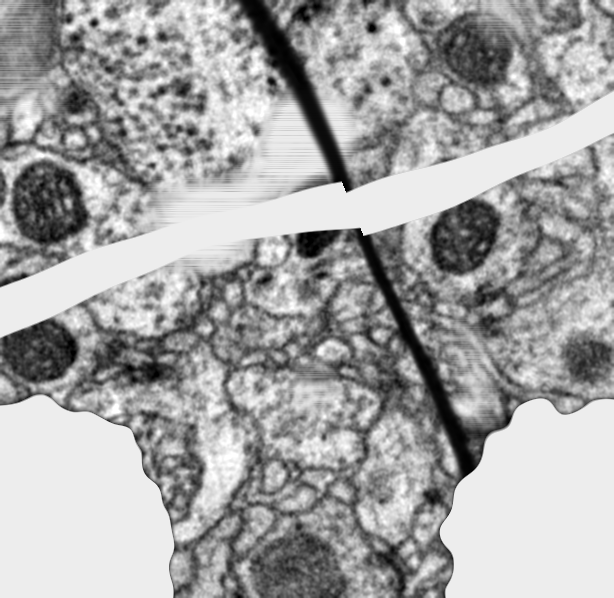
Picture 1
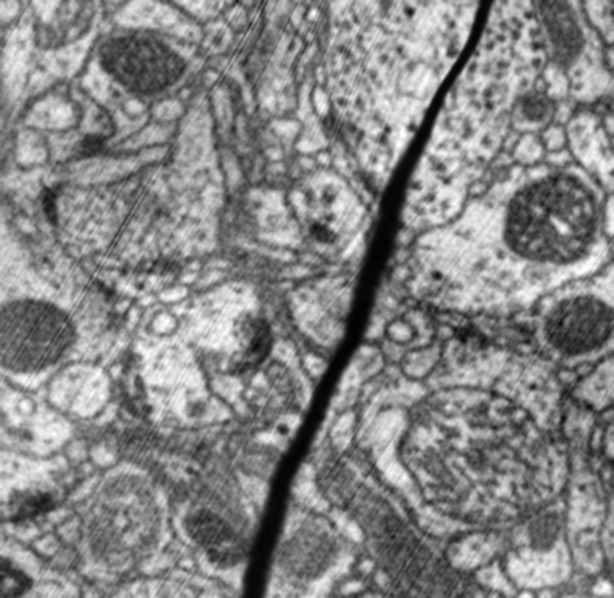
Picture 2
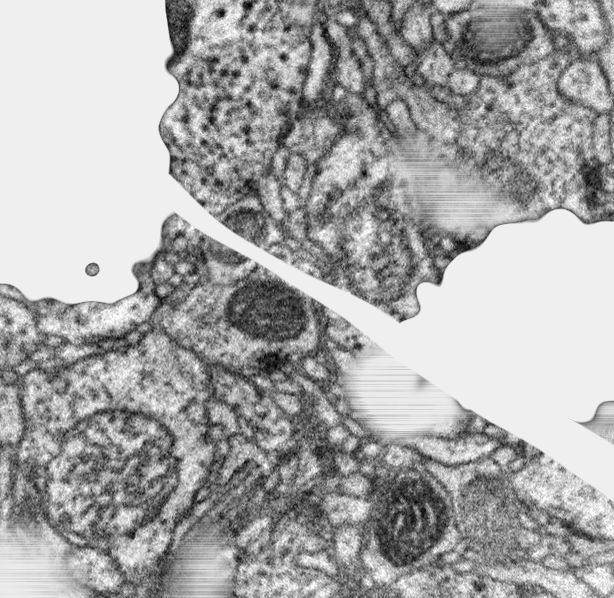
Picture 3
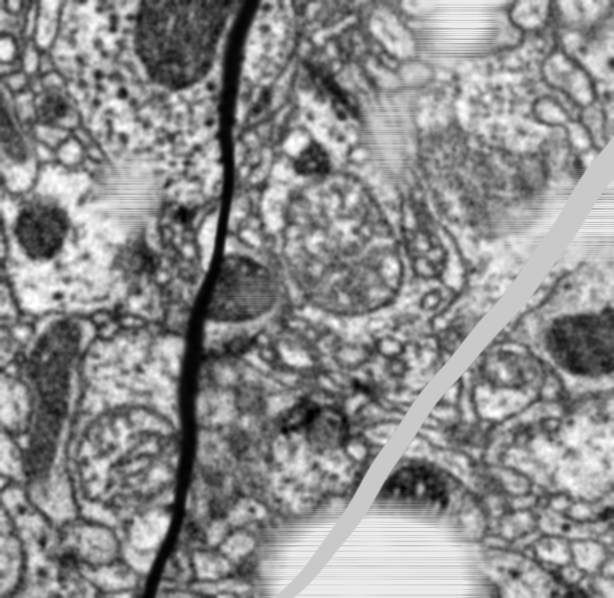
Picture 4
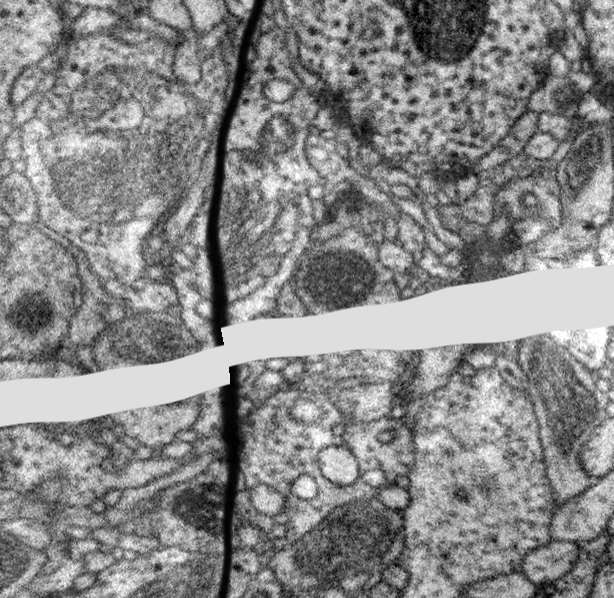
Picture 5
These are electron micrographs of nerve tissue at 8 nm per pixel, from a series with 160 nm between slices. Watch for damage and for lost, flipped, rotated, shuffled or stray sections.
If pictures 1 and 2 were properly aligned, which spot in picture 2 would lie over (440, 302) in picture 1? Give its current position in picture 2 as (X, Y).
(174, 291)

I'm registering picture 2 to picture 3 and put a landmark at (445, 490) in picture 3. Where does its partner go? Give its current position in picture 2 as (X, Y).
(178, 485)

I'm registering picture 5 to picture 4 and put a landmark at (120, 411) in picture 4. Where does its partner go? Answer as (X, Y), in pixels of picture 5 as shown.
(498, 445)

